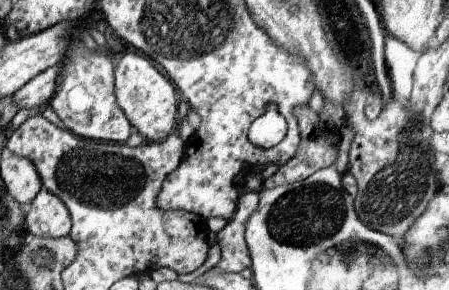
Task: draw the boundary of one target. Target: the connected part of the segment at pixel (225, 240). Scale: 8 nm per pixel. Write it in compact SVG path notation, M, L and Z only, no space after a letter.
M251 191L238 198L233 218L217 233L216 242L221 246L221 259L215 268L221 272L239 273L252 265L244 237L249 217L258 205L258 191Z

